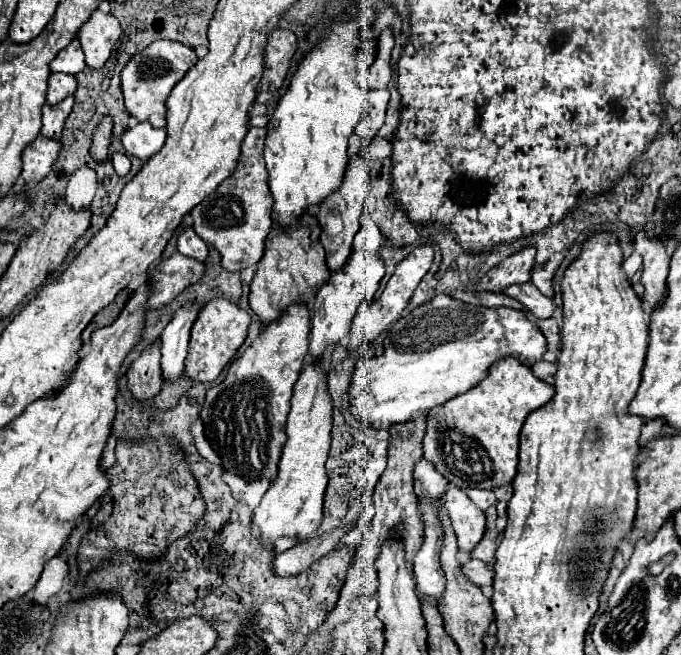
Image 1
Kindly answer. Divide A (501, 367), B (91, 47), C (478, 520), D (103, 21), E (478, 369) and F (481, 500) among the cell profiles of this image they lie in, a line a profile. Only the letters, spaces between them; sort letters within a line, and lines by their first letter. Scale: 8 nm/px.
A
B D
C
E
F

